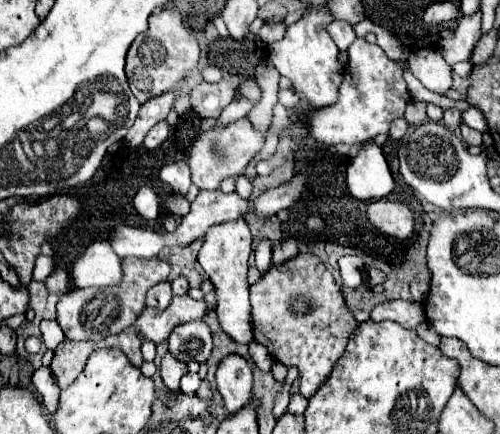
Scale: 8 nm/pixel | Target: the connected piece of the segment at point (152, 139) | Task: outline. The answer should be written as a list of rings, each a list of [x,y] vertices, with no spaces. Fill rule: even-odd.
[[[164,120],[164,122],[160,122],[158,126],[154,126],[148,134],[146,134],[146,138],[144,138],[144,146],[148,148],[148,150],[154,150],[154,148],[158,148],[166,138],[169,138],[171,133],[171,126],[168,126],[168,122]]]

